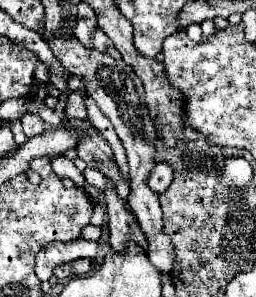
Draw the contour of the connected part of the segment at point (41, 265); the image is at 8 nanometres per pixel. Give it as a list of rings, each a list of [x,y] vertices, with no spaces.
[[[72,240],[72,242],[52,242],[36,256],[36,276],[40,280],[48,280],[56,266],[78,260],[78,258],[94,258],[98,250],[96,242],[88,240]]]

